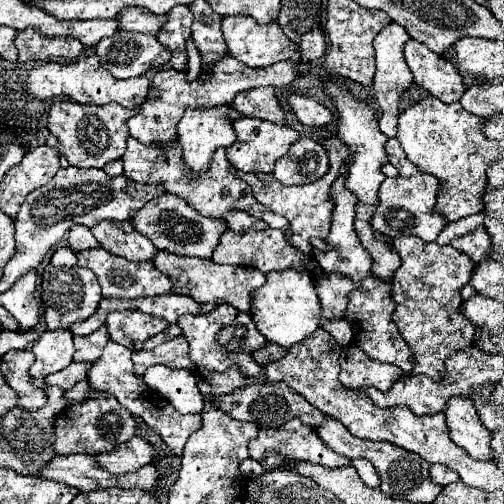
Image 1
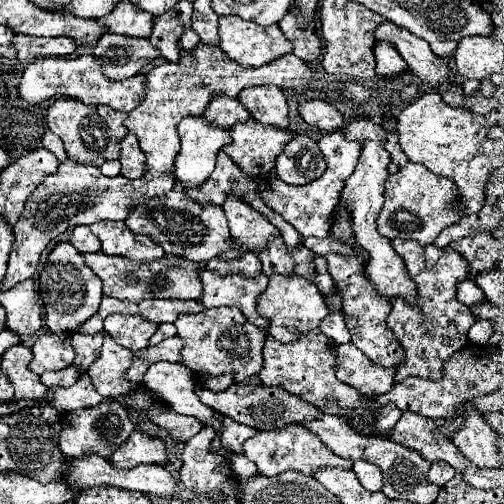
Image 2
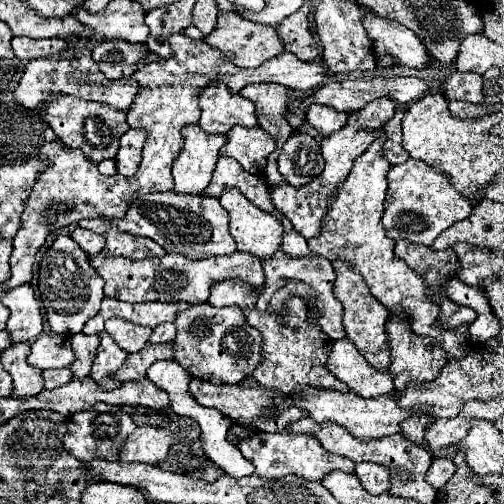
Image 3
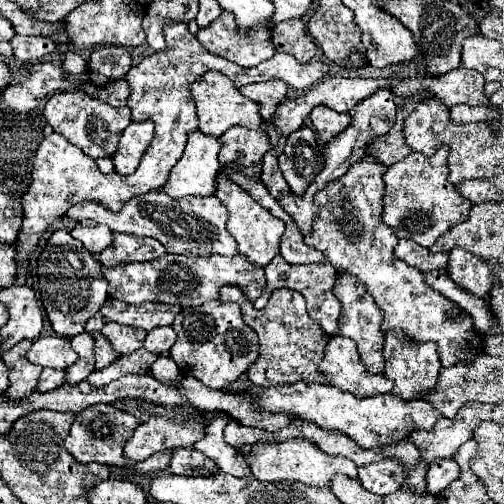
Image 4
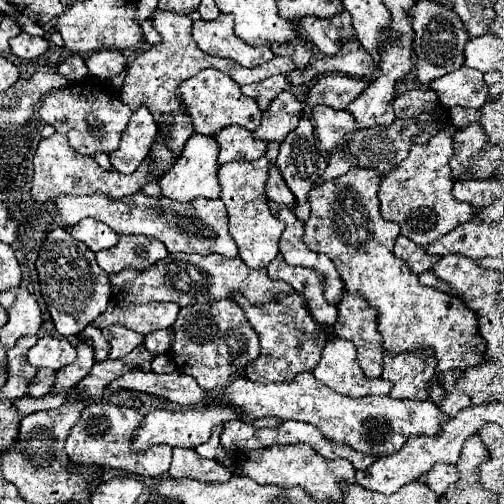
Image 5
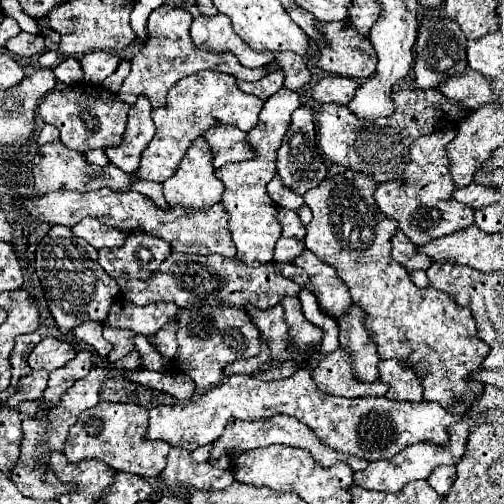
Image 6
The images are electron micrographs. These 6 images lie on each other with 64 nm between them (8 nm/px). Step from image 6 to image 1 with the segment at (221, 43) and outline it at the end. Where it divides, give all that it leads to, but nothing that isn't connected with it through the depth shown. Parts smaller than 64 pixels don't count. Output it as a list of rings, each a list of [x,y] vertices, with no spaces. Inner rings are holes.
[[[242,14],[240,16],[224,16],[222,32],[224,32],[226,44],[230,48],[230,56],[234,56],[236,60],[244,62],[250,68],[266,68],[280,60],[302,62],[300,48],[290,38],[286,38],[286,34],[280,30],[278,22],[258,24],[252,16],[242,16]]]

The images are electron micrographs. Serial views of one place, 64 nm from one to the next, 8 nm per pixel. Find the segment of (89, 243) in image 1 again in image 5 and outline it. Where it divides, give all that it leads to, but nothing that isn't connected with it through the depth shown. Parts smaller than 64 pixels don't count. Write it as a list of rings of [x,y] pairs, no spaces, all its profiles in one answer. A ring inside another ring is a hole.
[[[84,218],[76,226],[72,226],[70,234],[76,240],[88,244],[88,248],[92,252],[106,250],[106,248],[110,248],[110,246],[114,246],[118,242],[118,234],[116,232],[112,232],[106,224],[100,224],[96,220],[88,220],[88,218]]]

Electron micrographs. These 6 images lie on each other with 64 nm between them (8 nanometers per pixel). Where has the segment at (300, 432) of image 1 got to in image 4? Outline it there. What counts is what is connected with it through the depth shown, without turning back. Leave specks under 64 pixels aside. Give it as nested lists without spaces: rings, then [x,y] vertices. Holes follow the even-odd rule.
[[[292,438],[284,442],[262,442],[262,444],[246,444],[240,448],[242,456],[252,466],[252,474],[260,482],[282,482],[282,480],[298,480],[308,486],[326,488],[334,474],[346,474],[356,478],[356,464],[342,456],[324,454],[314,442],[304,438]]]

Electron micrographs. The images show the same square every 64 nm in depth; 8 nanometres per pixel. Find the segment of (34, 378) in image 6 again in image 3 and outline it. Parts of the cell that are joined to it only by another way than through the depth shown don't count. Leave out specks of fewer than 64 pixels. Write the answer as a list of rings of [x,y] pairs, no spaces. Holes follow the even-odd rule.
[[[62,368],[62,370],[46,370],[44,372],[44,388],[56,388],[56,386],[64,386],[72,380],[72,370],[70,368]]]

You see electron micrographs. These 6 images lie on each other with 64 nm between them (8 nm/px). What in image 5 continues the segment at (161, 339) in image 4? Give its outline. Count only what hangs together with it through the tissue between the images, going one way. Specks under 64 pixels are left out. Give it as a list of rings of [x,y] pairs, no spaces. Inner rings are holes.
[[[172,328],[156,330],[156,332],[146,334],[144,348],[146,348],[150,354],[168,354],[172,342],[174,342],[174,332],[172,332]]]

